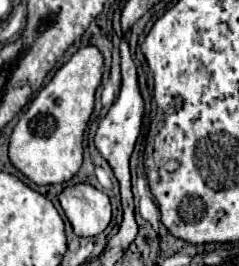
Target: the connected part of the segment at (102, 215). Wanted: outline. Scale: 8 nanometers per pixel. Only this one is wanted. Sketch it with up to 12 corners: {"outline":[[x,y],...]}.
{"outline":[[90,184],[58,200],[76,236],[110,224],[110,198]]}

